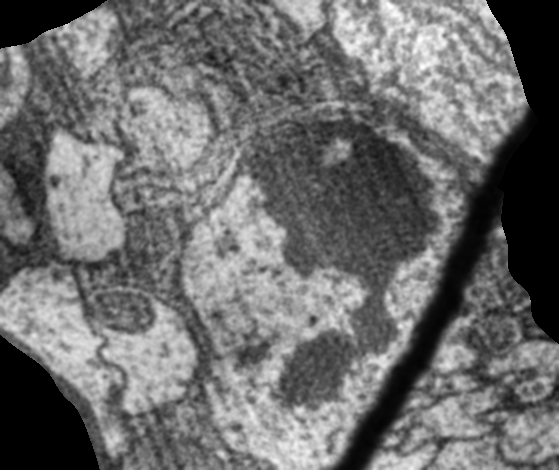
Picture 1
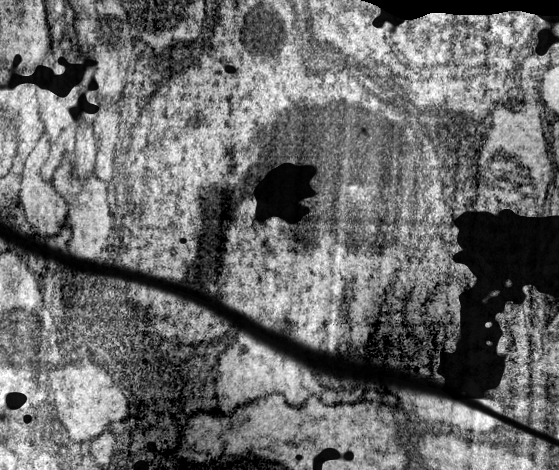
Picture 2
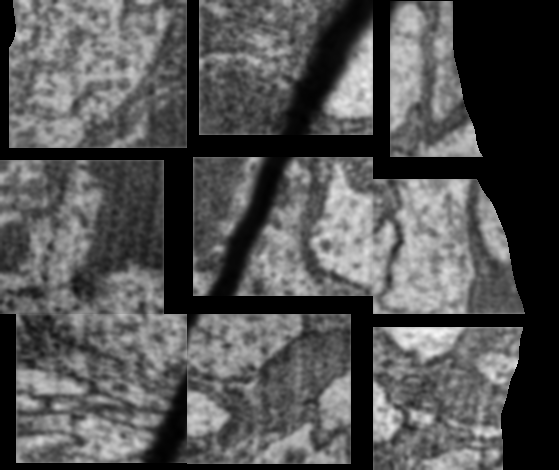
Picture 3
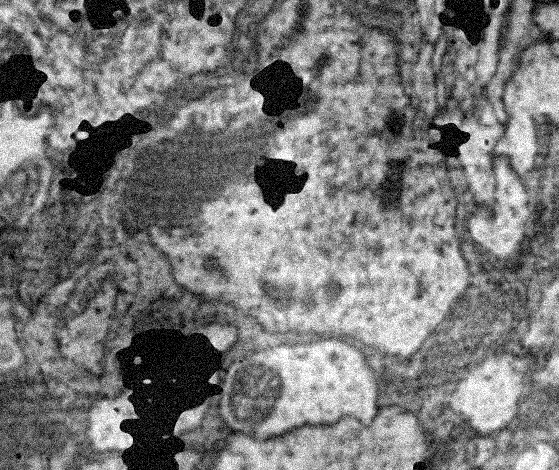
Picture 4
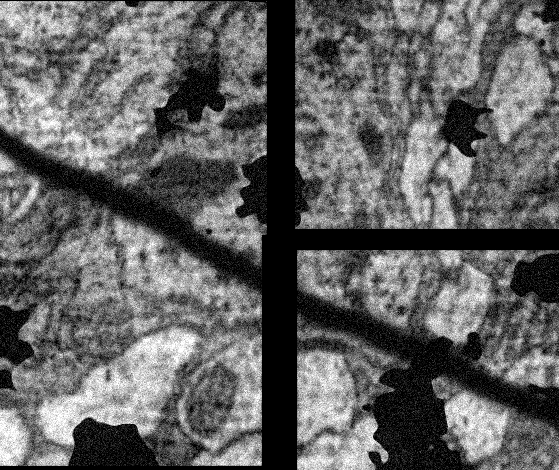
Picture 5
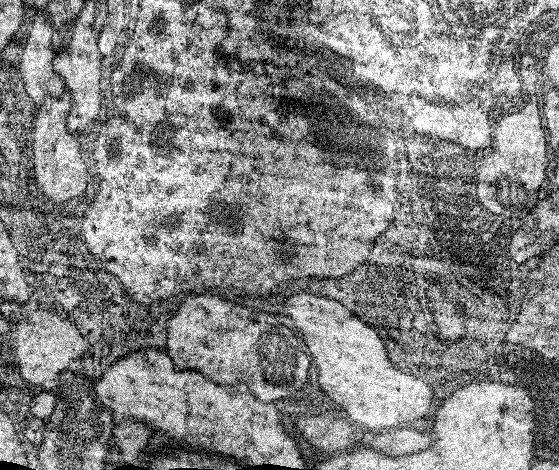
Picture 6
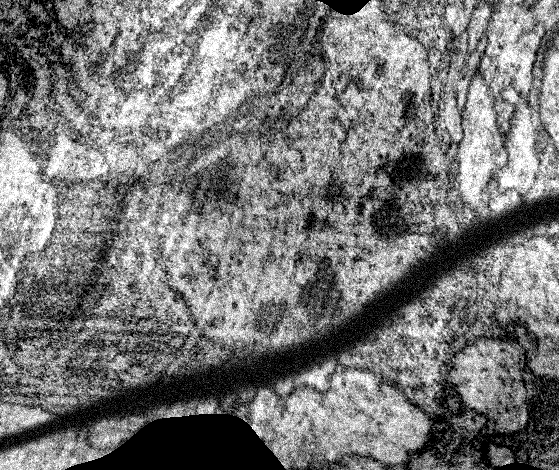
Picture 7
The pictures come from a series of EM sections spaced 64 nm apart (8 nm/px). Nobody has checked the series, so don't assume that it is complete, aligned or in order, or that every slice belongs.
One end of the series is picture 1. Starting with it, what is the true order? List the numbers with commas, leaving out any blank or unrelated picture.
1, 2, 3, 4, 5, 6, 7

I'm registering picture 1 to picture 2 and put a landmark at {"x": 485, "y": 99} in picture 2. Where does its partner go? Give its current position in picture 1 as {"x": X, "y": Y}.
{"x": 342, "y": 29}

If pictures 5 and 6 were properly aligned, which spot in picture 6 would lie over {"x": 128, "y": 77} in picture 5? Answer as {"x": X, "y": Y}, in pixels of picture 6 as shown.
{"x": 386, "y": 11}

